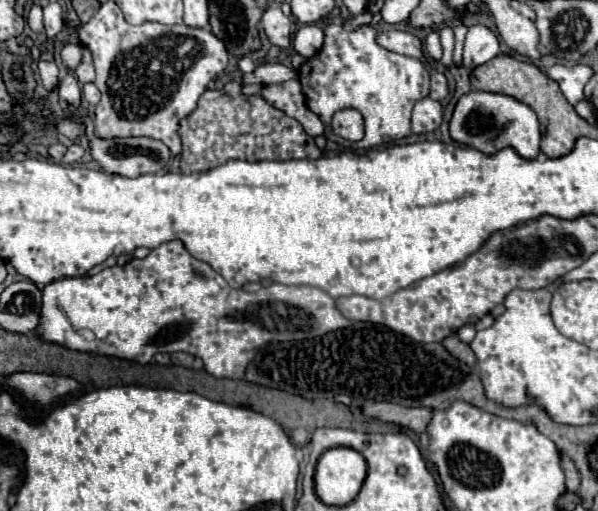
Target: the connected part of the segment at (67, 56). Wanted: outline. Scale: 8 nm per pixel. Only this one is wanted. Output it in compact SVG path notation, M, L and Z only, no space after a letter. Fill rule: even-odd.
M66 44L62 48L62 54L60 56L62 56L62 62L64 62L64 66L68 70L76 70L78 64L82 62L82 48L78 44Z

